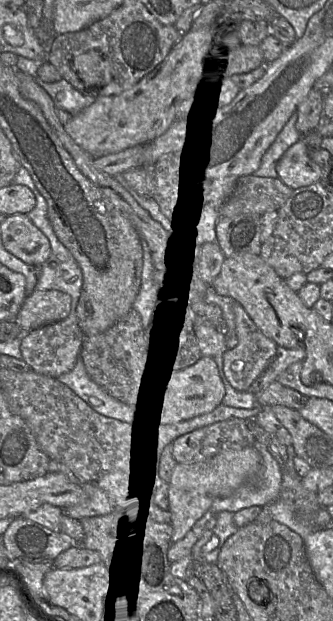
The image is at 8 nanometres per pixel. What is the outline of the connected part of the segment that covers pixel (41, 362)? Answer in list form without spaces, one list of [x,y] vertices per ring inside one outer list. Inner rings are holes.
[[[64,320],[24,332],[19,337],[21,338],[21,359],[31,371],[58,378],[73,369],[79,358],[83,335],[78,322]]]

